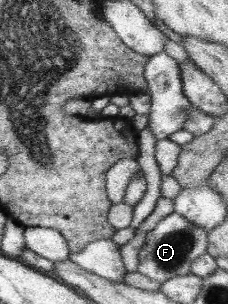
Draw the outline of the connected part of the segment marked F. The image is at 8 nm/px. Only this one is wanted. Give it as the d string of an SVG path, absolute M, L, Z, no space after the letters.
M174 212L162 218L158 225L146 236L144 245L138 253L138 273L161 284L190 273L192 262L207 253L208 231L186 221L182 215Z

